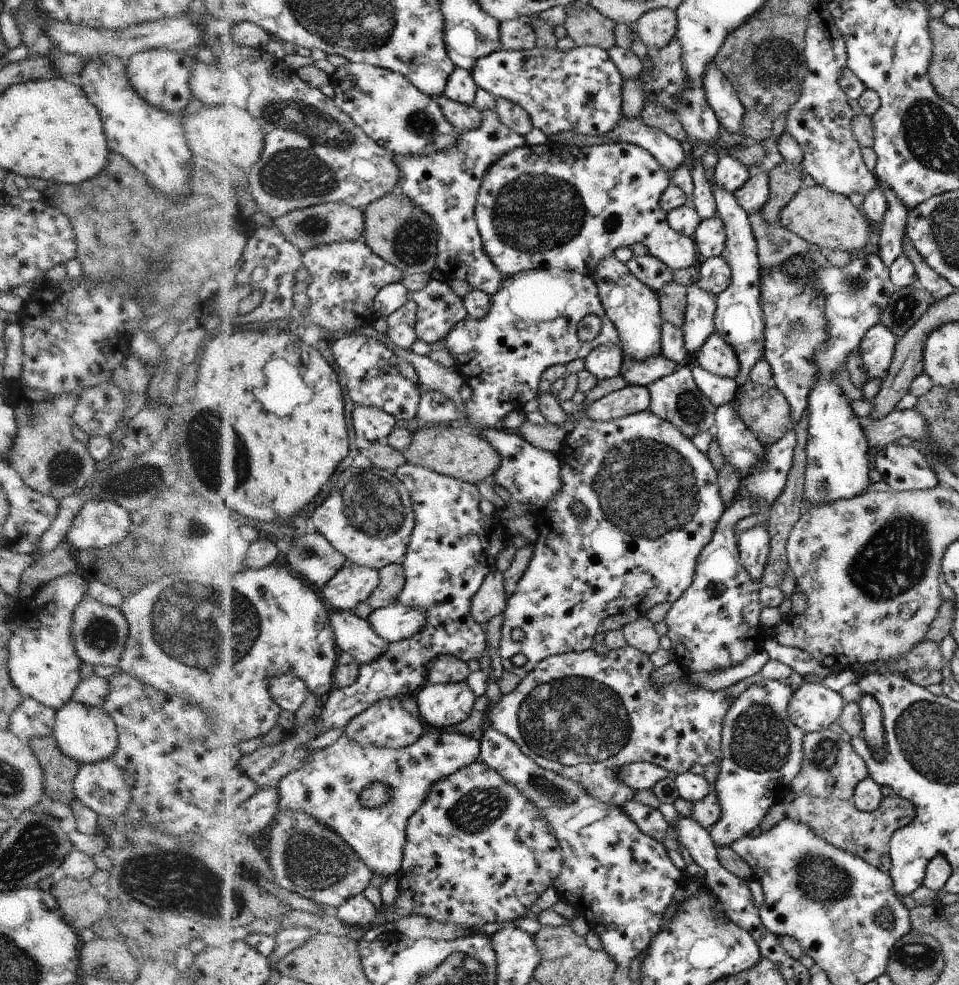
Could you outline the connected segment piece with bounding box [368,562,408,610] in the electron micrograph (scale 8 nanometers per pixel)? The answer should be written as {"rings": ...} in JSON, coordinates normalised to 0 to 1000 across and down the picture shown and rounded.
{"rings":[[[421,571],[408,573],[397,579],[397,595],[386,606],[385,613],[390,619],[413,613],[423,597],[425,585]]]}

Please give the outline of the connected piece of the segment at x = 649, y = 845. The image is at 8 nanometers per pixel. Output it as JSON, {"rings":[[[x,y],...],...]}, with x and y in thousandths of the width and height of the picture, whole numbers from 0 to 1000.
{"rings":[[[510,736],[506,739],[501,754],[501,772],[517,781],[532,796],[538,796],[565,822],[575,842],[581,847],[589,870],[589,879],[582,889],[582,897],[579,897],[583,914],[597,920],[602,928],[612,934],[614,942],[626,952],[625,961],[639,972],[643,981],[657,981],[659,975],[677,962],[677,958],[689,944],[694,921],[702,916],[705,906],[709,904],[707,895],[711,891],[711,885],[707,885],[707,881],[701,877],[690,854],[682,853],[680,849],[669,845],[651,820],[630,816],[610,804],[610,800],[603,794],[563,779],[531,747],[519,743],[515,738]]]}

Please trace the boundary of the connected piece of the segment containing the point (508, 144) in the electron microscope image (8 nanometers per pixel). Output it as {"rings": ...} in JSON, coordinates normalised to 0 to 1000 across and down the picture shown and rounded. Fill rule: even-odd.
{"rings":[[[503,112],[502,117],[502,129],[486,136],[482,135],[480,142],[474,139],[463,143],[459,149],[463,154],[449,158],[415,157],[415,166],[423,177],[419,181],[416,194],[428,199],[429,203],[455,223],[459,238],[456,272],[463,277],[463,284],[487,284],[492,292],[510,297],[513,302],[521,294],[528,280],[513,268],[513,264],[505,256],[505,248],[495,222],[495,207],[507,173],[517,162],[527,158],[528,154],[542,150],[547,146],[547,141],[523,126],[516,112]],[[475,143],[478,146],[470,148]]]}

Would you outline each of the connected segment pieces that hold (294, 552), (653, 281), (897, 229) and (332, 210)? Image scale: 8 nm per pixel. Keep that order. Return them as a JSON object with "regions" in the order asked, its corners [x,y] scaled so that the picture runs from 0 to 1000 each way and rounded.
{"regions":[[[[332,538],[309,543],[298,561],[302,577],[334,597],[338,597],[365,571],[363,564]]],[[[678,258],[659,259],[659,262],[652,267],[665,284],[672,285],[682,295],[696,291],[701,285],[702,273],[693,265],[686,264],[686,261]]],[[[922,185],[916,187],[918,193],[924,199],[924,215],[920,227],[918,227],[917,256],[924,269],[929,269],[936,260],[943,257],[942,244],[945,239],[945,226],[947,211],[938,199],[930,195],[930,191]]],[[[358,205],[340,206],[302,215],[287,225],[296,236],[296,240],[300,240],[300,244],[313,251],[316,257],[340,248],[375,244],[381,240],[383,229],[381,214]]]]}

